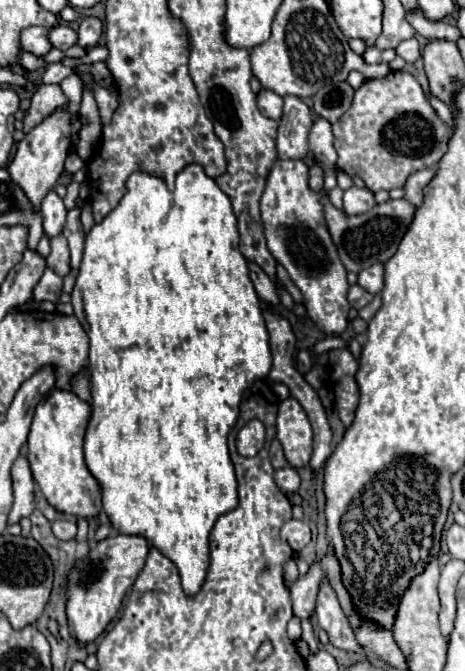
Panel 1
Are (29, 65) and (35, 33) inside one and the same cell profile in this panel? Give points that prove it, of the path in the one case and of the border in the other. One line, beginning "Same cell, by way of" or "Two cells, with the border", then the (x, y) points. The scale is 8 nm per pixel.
Two cells, with the border (22, 51), (31, 52), (31, 54), (36, 54), (37, 56), (43, 57)

